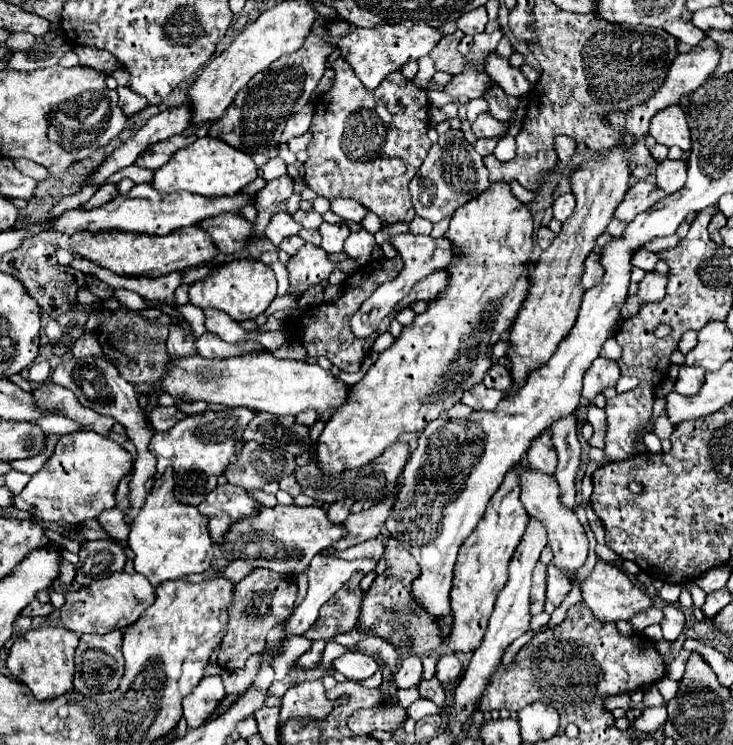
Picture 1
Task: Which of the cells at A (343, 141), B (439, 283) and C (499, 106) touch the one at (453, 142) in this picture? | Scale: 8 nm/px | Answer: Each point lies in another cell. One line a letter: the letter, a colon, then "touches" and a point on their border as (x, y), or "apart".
A: touches (412, 178)
B: apart
C: apart

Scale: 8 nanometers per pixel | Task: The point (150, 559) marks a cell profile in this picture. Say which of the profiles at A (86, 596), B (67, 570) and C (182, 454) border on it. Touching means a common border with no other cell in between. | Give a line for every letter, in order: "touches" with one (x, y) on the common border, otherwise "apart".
A: touches (146, 578)
B: apart
C: touches (173, 486)

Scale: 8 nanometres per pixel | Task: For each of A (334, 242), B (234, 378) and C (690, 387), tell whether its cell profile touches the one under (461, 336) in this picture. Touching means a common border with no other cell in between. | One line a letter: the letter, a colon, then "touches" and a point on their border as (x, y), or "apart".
A: apart
B: touches (344, 403)
C: apart

